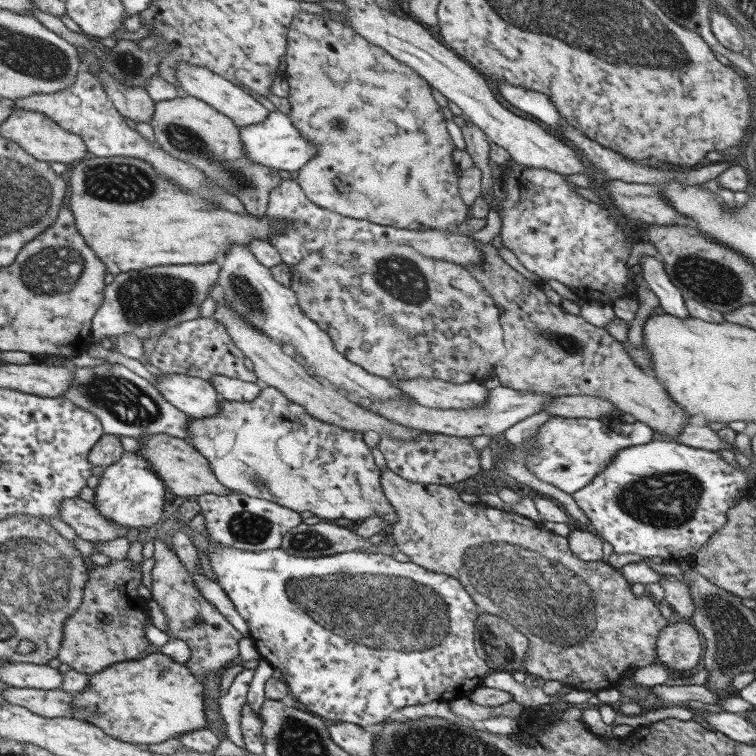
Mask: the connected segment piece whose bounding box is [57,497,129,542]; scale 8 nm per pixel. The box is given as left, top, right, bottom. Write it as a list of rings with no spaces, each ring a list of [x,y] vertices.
[[[77,498],[61,500],[57,516],[73,528],[76,536],[89,542],[127,538],[129,529],[101,516],[93,503]]]

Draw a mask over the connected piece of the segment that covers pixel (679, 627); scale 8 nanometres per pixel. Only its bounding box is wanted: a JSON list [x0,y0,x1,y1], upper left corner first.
[655,622,699,670]

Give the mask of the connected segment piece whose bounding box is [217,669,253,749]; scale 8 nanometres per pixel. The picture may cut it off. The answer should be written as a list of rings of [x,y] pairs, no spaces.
[[[243,669],[237,675],[231,677],[231,682],[217,699],[218,713],[225,722],[227,738],[243,749],[245,749],[245,745],[239,731],[239,712],[241,712],[241,705],[245,703],[252,676],[252,669]]]

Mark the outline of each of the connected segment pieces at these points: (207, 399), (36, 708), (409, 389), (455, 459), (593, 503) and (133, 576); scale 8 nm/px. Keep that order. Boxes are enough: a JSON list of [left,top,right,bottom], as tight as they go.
[[155,375,219,418],[1,688,73,718],[389,379,487,410],[377,432,479,485],[571,440,751,562],[57,558,150,675]]

